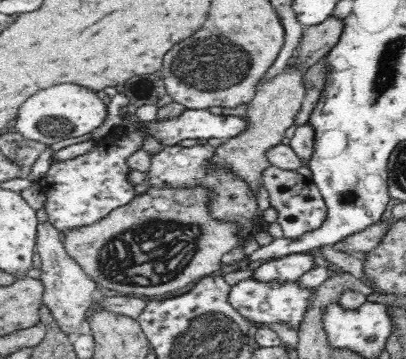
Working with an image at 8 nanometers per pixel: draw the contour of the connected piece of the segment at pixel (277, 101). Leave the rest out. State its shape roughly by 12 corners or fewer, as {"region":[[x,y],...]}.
{"region":[[290,63],[258,88],[248,128],[224,140],[214,169],[234,169],[256,188],[306,93]]}

